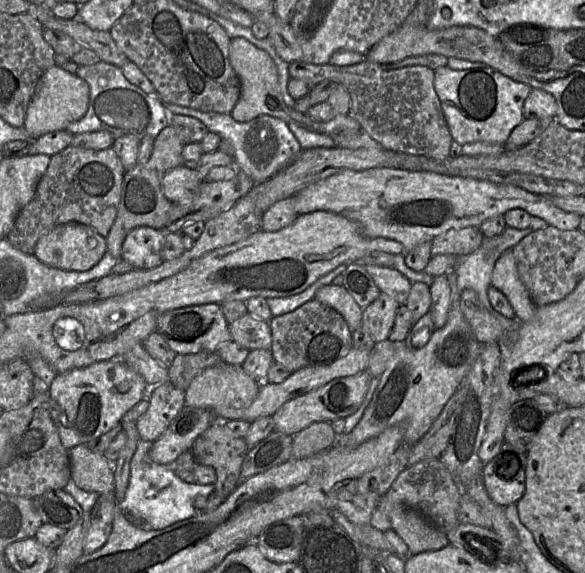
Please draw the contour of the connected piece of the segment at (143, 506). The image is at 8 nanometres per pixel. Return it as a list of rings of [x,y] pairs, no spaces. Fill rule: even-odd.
[[[139,440],[130,463],[130,479],[125,497],[118,506],[145,526],[145,530],[159,530],[195,516],[193,507],[196,496],[208,497],[214,484],[190,484],[179,478],[169,466],[154,463],[149,458],[152,442]]]

